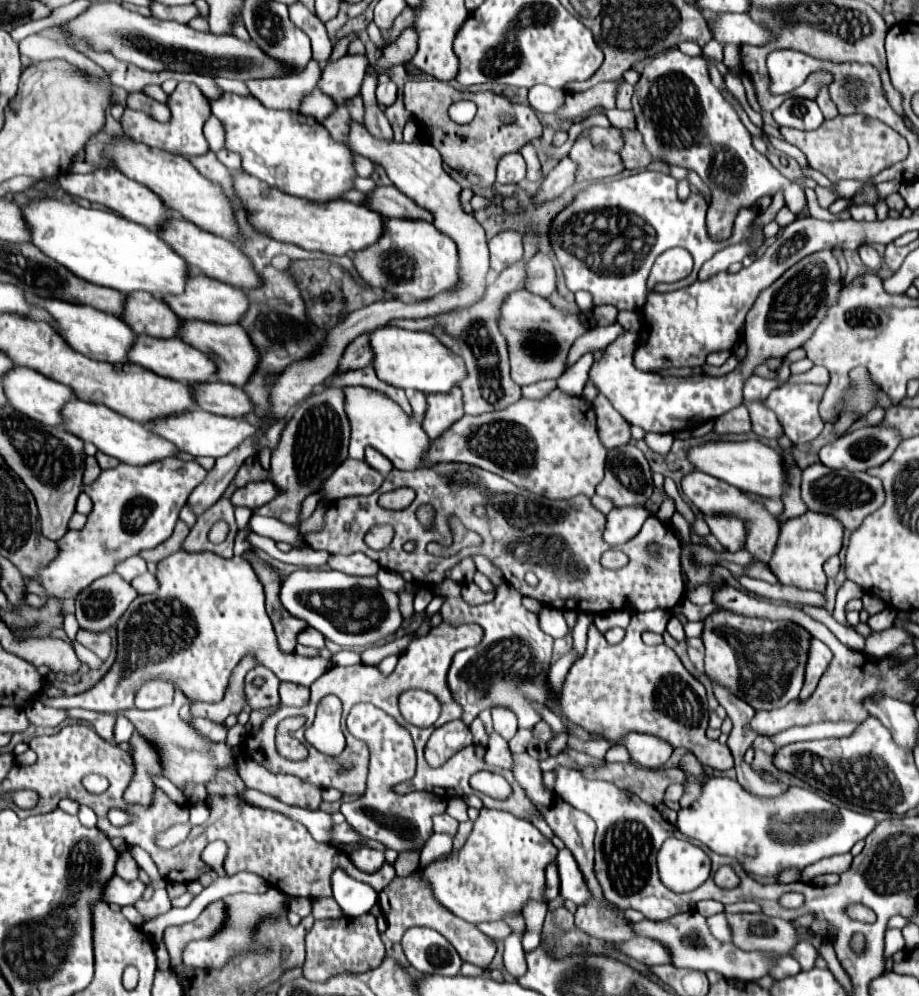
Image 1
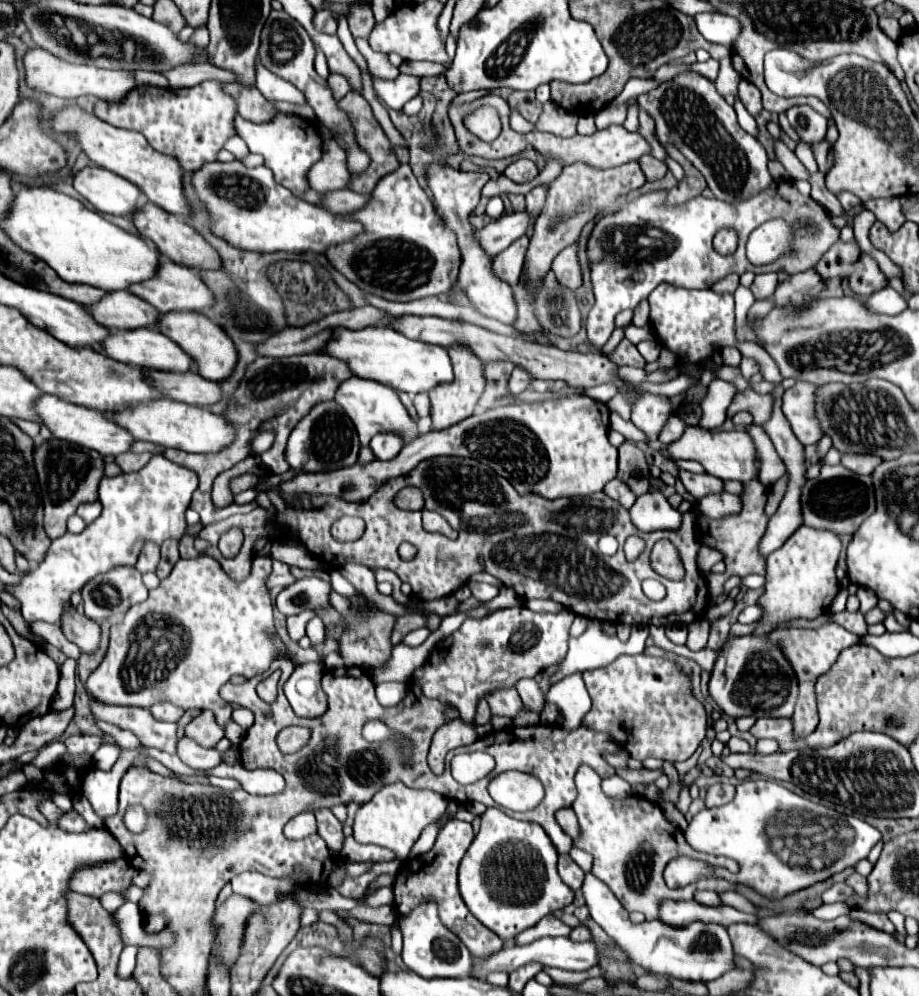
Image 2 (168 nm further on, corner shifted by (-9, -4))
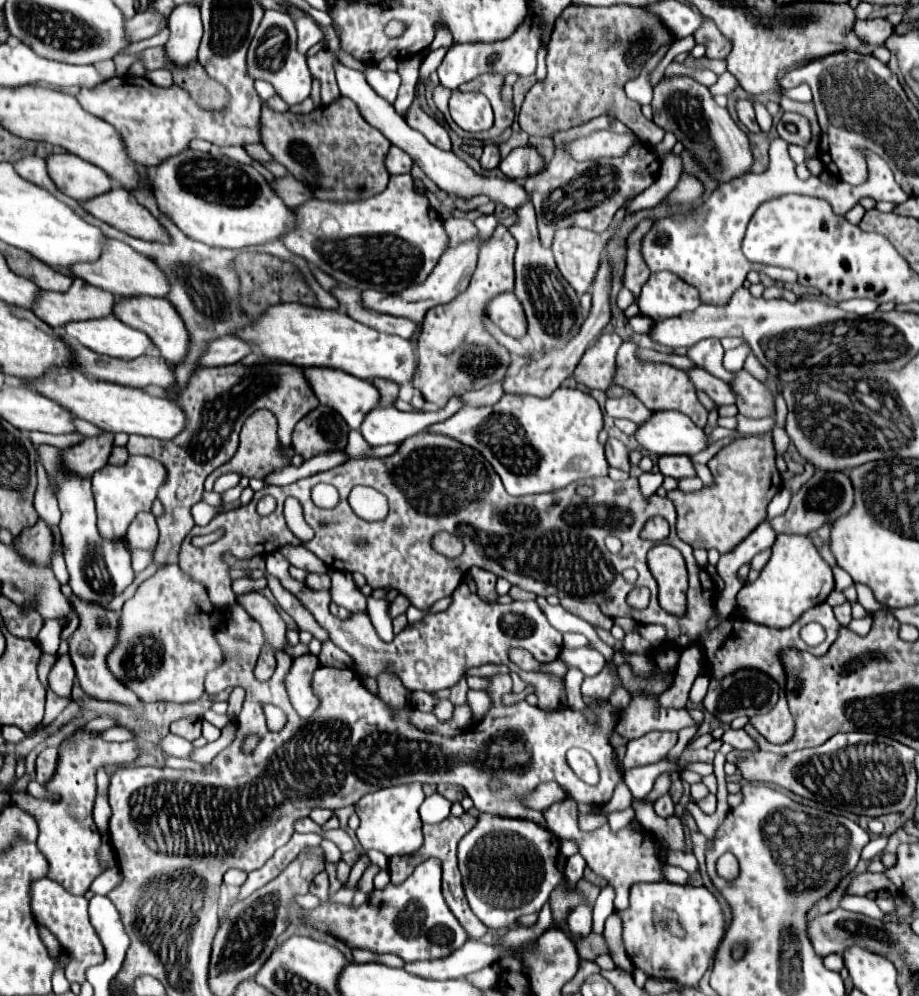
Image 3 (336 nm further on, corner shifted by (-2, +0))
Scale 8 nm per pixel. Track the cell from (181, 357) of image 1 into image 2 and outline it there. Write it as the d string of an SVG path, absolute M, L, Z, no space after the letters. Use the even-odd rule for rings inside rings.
M112 330L110 338L102 342L102 352L106 352L106 356L118 362L150 370L174 370L174 372L192 370L192 358L184 354L184 350L178 350L178 344L174 344L168 336L164 336L158 330Z

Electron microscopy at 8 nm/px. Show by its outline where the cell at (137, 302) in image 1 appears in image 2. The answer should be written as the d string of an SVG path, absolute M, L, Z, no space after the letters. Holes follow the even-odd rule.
M122 290L106 292L102 296L102 302L96 302L94 306L84 306L84 310L90 310L90 316L98 324L116 330L154 326L160 316L148 302Z

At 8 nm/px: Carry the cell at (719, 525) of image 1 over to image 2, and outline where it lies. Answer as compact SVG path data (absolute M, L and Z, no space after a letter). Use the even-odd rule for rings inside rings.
M708 494L706 498L700 500L698 510L710 518L722 518L740 512L740 498L736 494Z

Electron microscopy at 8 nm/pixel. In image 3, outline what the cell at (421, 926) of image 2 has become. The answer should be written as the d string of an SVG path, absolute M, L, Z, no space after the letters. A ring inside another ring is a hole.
M429 858L415 868L415 872L399 886L389 884L385 890L375 890L361 908L347 908L333 904L327 898L329 880L327 872L313 878L309 892L321 900L317 910L305 914L305 922L315 930L339 936L349 948L371 950L377 954L391 952L403 958L403 962L439 960L453 954L467 942L465 930L461 930L457 918L447 908L441 894L441 866L437 858Z

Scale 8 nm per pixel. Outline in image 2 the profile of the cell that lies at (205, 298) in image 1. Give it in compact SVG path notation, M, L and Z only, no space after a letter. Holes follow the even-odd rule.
M162 256L162 270L158 270L154 278L148 278L138 286L130 286L130 294L136 294L138 298L146 298L146 302L150 302L160 314L166 314L172 310L202 310L214 302L210 290L192 268L178 266L164 256Z

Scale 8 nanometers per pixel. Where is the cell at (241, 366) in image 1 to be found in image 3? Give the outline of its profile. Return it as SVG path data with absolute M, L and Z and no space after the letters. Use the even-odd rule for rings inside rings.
M129 298L129 300L123 300L123 306L119 306L117 318L121 318L121 322L125 322L127 326L143 330L147 336L151 336L159 354L163 358L167 358L167 362L171 362L173 366L177 366L185 360L185 356L189 352L191 336L189 336L185 322L179 316L179 312L175 310L175 306L171 306L169 300L165 300L165 298Z

